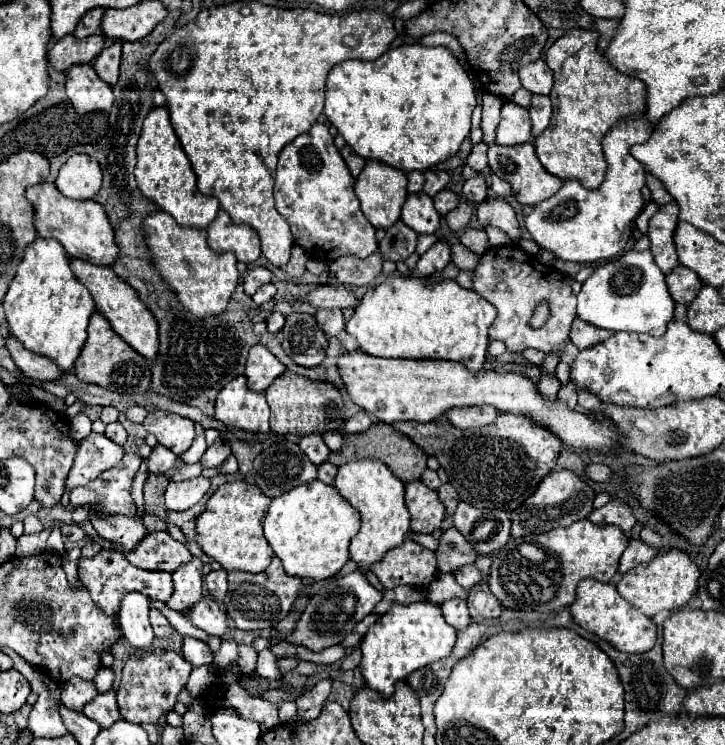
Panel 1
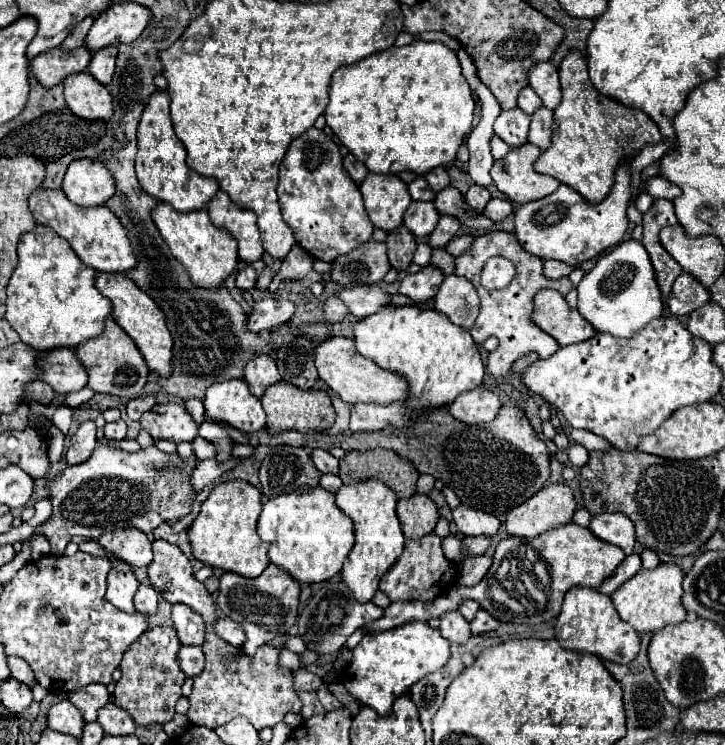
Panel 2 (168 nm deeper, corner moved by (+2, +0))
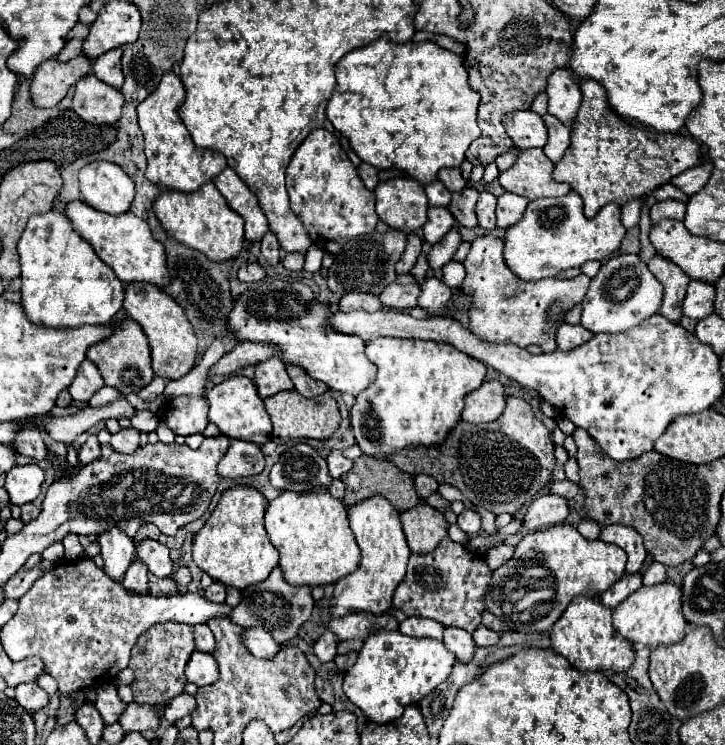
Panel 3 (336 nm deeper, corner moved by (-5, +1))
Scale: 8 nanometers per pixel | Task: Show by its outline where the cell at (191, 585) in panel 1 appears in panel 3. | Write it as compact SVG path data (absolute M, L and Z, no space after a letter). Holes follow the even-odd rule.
M195 624L193 626L193 636L195 636L197 650L201 650L201 652L213 652L215 638L213 638L213 632L209 630L207 624Z

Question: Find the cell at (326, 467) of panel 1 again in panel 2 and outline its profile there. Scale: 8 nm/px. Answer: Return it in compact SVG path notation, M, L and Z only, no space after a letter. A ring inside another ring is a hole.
M322 475L320 485L322 485L326 491L330 491L330 493L338 493L338 489L342 487L342 481L340 481L338 475Z

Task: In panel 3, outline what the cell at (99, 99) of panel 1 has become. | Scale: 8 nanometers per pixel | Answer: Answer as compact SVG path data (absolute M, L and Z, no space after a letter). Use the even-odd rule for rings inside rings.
M93 74L83 76L75 84L73 110L91 124L115 124L121 116L123 96L119 90L109 88Z

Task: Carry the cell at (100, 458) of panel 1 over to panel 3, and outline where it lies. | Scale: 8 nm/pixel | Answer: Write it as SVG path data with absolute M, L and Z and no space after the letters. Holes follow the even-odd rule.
M89 434L85 444L79 448L79 456L77 456L79 464L89 464L89 462L97 460L99 456L101 456L101 444L95 434Z

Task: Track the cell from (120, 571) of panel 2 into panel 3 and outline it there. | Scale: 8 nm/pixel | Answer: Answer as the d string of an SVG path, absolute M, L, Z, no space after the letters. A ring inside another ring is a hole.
M113 528L101 536L97 536L99 546L101 546L101 556L103 556L103 572L113 580L121 582L127 568L135 560L135 548L133 540L125 536L119 528Z

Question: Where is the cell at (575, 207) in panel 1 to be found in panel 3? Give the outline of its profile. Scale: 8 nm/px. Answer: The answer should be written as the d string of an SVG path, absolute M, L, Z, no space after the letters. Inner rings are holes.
M571 190L559 198L539 198L529 202L521 220L507 228L505 234L505 262L521 280L551 278L561 270L579 268L589 260L605 262L619 248L625 238L621 224L621 206L607 204L595 218L583 214L581 196Z

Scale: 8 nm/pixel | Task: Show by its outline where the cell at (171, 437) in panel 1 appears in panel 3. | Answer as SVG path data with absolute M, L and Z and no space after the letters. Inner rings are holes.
M179 396L169 400L161 414L159 422L169 426L175 434L191 436L207 428L207 400L193 396Z

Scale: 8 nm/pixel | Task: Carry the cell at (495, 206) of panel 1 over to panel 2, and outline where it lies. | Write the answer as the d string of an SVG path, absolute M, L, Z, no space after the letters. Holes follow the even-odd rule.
M490 199L484 209L484 215L498 223L498 221L504 221L512 211L514 211L514 205L508 199Z

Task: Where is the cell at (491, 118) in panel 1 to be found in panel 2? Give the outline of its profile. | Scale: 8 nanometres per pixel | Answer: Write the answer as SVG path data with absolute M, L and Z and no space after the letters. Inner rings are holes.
M492 137L492 157L494 159L502 159L502 157L506 157L506 153L510 151L510 145L506 145L500 137Z

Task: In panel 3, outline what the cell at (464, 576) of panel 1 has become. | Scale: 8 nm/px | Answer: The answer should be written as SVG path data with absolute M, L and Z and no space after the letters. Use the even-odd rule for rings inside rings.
M501 544L501 546L495 546L491 550L487 550L485 554L485 564L489 564L489 568L497 570L499 566L503 566L509 556L513 556L513 546L507 546L507 544Z

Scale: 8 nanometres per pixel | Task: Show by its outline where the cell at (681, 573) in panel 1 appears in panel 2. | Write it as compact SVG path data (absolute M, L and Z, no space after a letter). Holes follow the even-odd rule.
M662 563L656 569L638 571L630 581L626 581L614 595L614 607L622 621L634 627L636 633L654 633L664 629L666 625L676 625L686 619L686 611L682 607L682 577L684 573L674 563Z

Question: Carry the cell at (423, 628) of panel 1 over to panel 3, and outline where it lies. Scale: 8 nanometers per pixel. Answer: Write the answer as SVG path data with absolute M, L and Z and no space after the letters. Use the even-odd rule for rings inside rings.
M371 632L359 650L357 662L345 672L343 692L371 722L393 722L401 716L405 706L417 704L441 684L449 676L455 660L457 658L445 648L443 640L411 638L401 632Z

